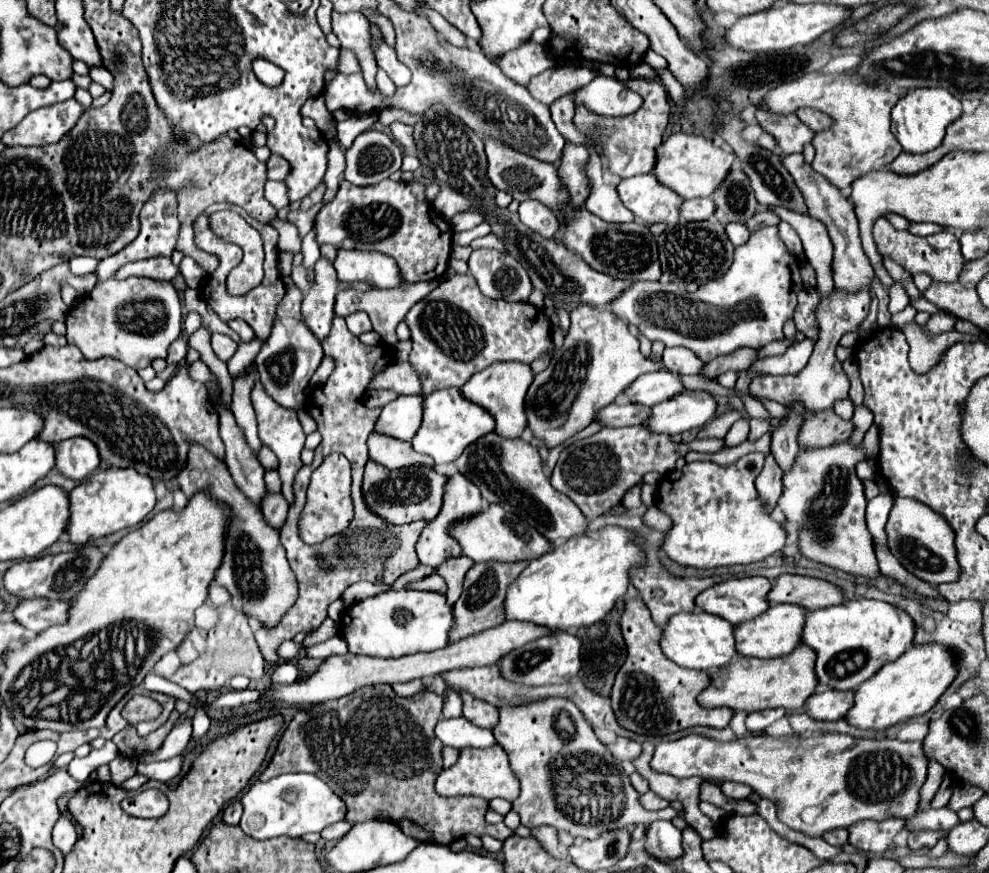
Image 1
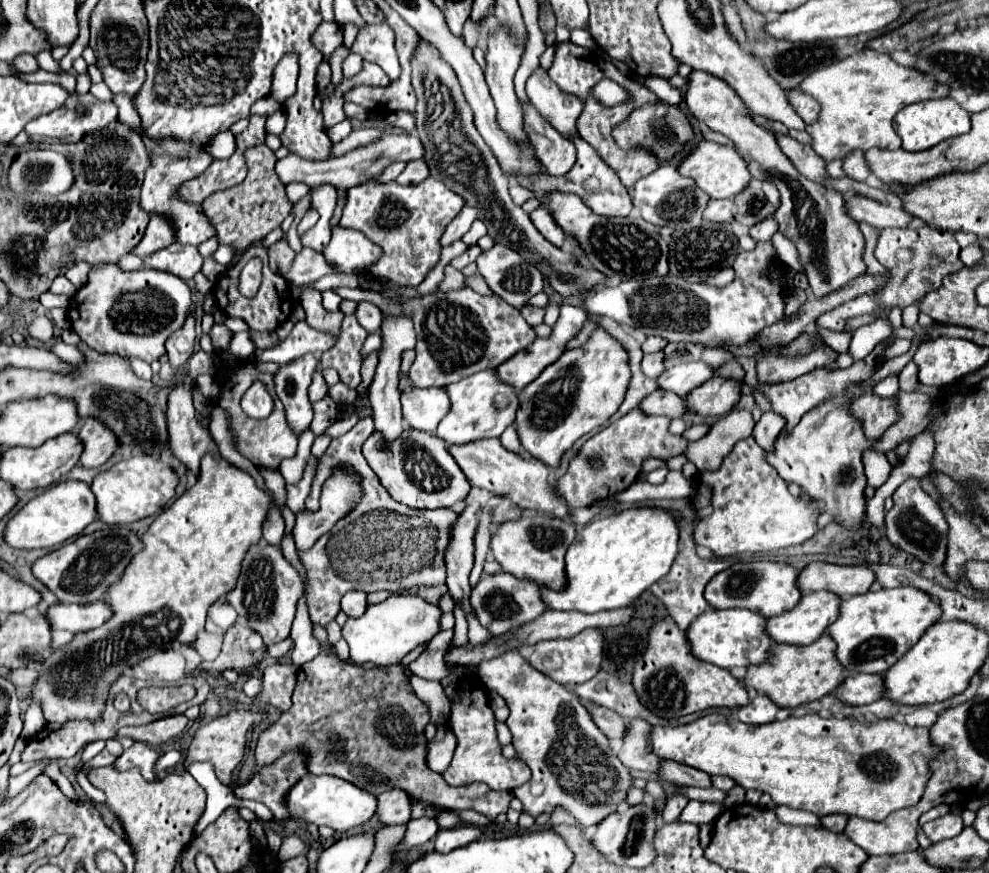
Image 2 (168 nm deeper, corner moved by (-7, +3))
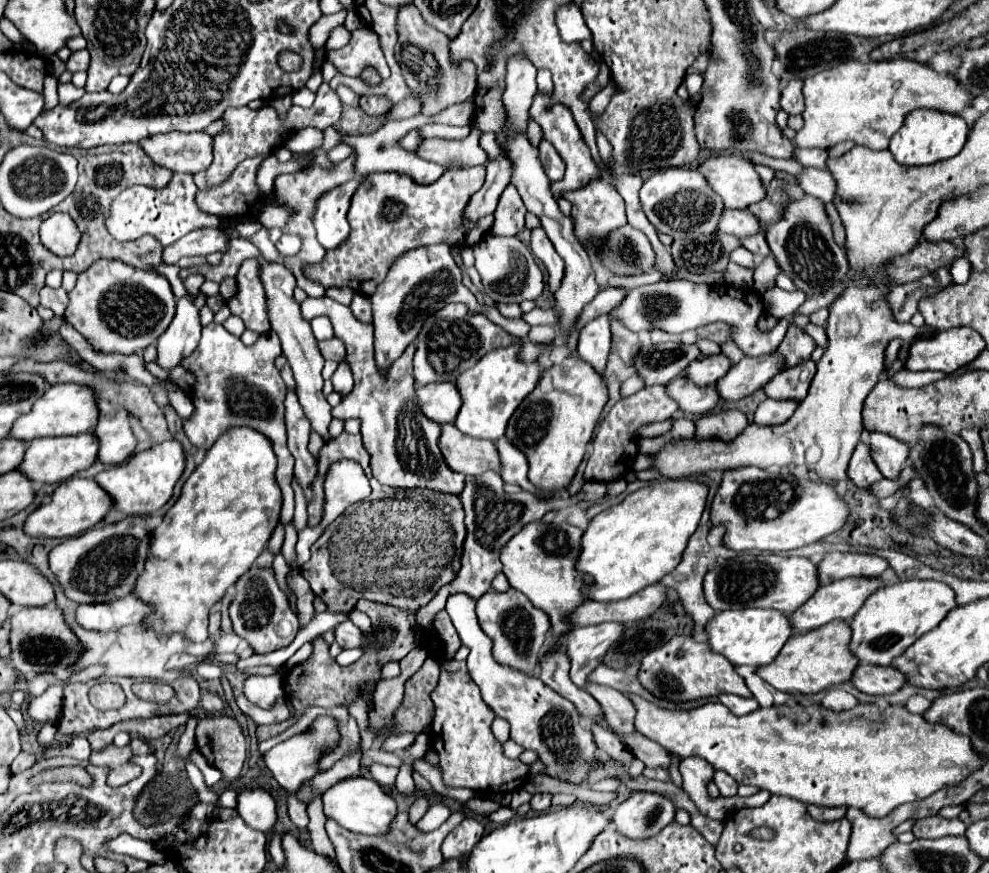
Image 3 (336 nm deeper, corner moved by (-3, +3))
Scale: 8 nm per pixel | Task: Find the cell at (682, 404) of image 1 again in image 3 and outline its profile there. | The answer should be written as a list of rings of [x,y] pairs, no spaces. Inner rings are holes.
[[[768,353],[762,357],[744,357],[716,383],[724,401],[738,401],[762,389],[774,375],[782,371],[784,359],[780,353]]]

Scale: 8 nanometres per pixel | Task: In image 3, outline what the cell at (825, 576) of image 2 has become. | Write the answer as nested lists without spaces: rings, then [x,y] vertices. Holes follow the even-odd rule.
[[[828,553],[818,565],[820,585],[846,577],[880,577],[888,569],[888,561],[870,553]]]

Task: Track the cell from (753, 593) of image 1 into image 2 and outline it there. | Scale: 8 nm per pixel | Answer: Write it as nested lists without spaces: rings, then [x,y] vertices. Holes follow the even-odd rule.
[[[752,561],[752,563],[734,563],[730,569],[718,573],[710,585],[706,585],[704,597],[714,609],[730,609],[742,607],[754,613],[762,613],[764,617],[780,615],[790,611],[800,601],[800,591],[796,589],[798,571],[786,563],[768,563],[768,561]]]

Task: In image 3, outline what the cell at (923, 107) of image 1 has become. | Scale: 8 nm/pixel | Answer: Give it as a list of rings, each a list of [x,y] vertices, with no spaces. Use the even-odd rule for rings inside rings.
[[[916,109],[910,117],[906,117],[904,125],[892,135],[888,151],[894,155],[894,161],[904,167],[930,165],[958,155],[966,143],[966,137],[968,137],[968,125],[962,117],[954,117],[930,109]]]

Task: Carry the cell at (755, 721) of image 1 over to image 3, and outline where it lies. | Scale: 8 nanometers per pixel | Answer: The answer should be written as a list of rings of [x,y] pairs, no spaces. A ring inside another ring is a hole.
[[[722,693],[722,697],[718,697],[718,701],[722,705],[726,705],[730,709],[730,713],[734,715],[746,715],[746,713],[752,713],[754,709],[758,709],[760,705],[756,703],[756,699],[742,699],[738,695],[730,695],[730,693]]]

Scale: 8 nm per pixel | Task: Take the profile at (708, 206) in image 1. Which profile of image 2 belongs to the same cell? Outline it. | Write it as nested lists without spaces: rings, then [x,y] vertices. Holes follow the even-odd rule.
[[[710,199],[702,217],[714,223],[728,223],[732,221],[732,213],[734,213],[732,199]]]

